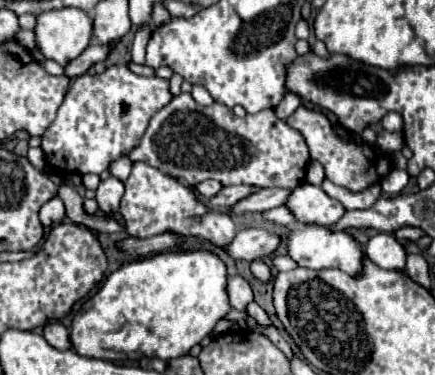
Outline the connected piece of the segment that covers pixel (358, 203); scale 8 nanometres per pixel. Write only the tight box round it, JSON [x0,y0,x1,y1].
[321,178,381,210]

